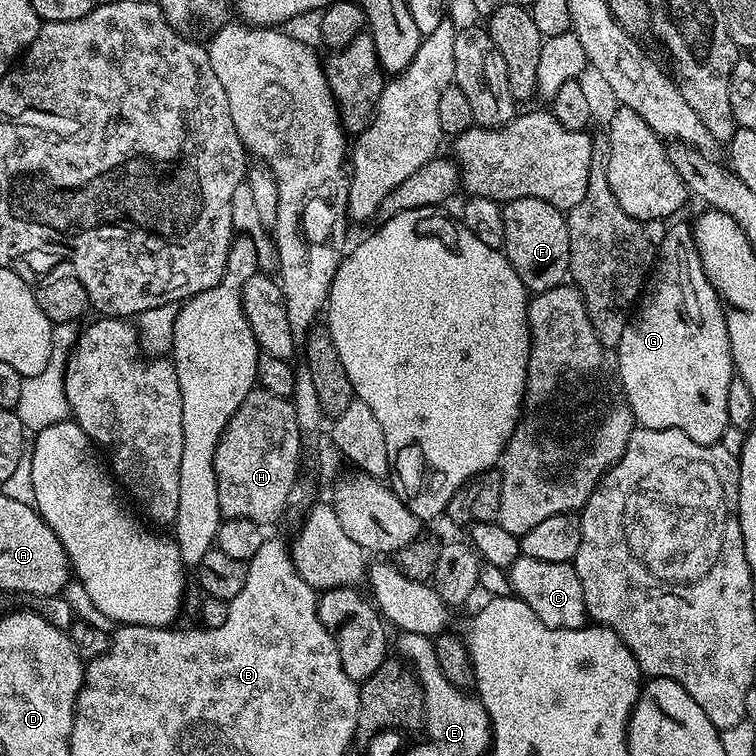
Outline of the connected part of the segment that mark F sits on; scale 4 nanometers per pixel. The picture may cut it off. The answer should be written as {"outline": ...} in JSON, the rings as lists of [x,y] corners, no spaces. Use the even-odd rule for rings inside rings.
{"outline":[[[520,198],[503,205],[503,251],[529,293],[545,292],[565,283],[569,266],[569,228],[559,208],[538,198]]]}

